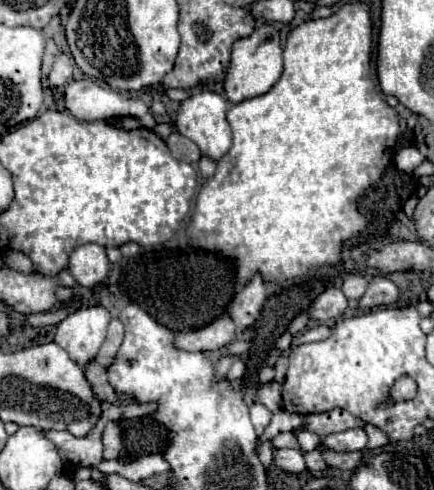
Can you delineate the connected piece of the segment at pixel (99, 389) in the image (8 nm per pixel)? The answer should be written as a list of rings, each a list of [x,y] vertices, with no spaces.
[[[90,363],[86,369],[84,369],[88,381],[92,383],[92,389],[94,393],[102,399],[102,401],[108,401],[116,407],[128,407],[128,405],[138,405],[138,401],[132,397],[132,395],[126,395],[126,393],[120,393],[116,391],[110,383],[108,383],[108,373],[104,367],[96,365],[96,363]]]

